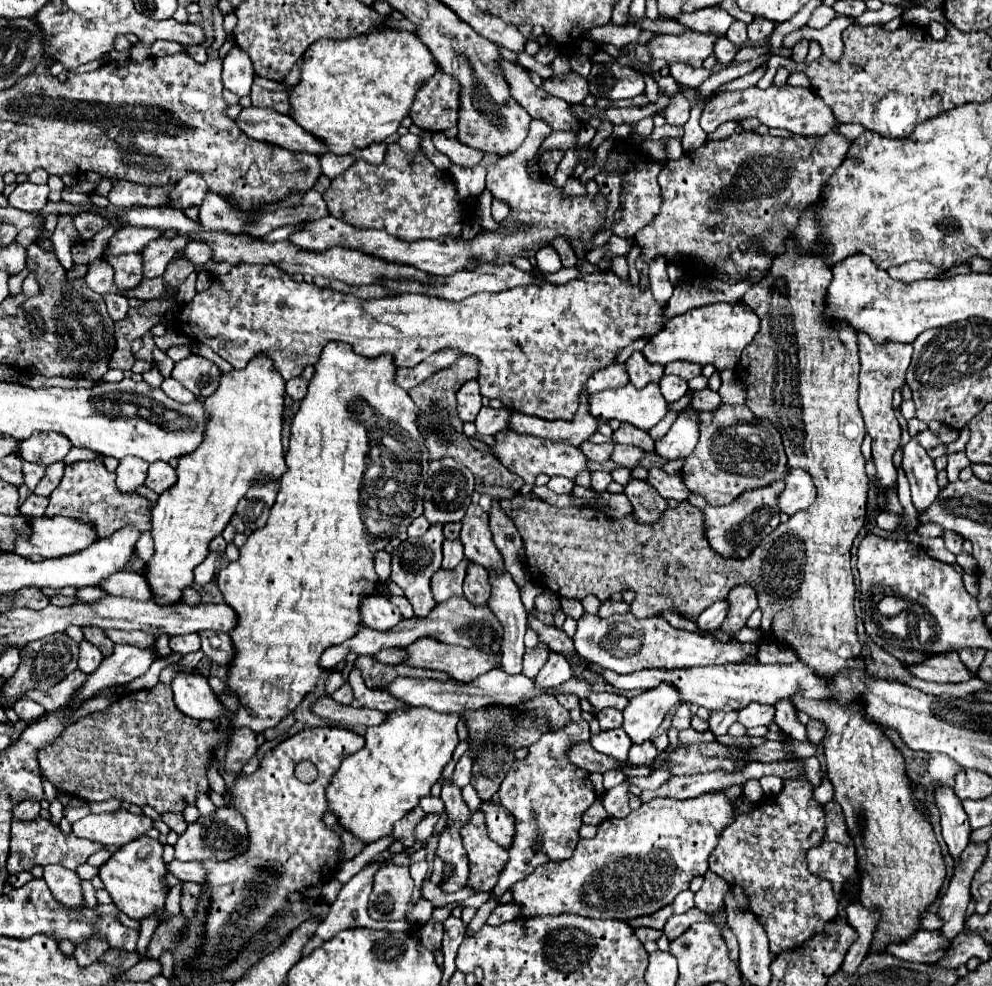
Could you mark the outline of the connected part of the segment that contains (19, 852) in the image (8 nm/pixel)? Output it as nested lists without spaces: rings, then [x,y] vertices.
[[[36,817],[34,821],[14,821],[12,823],[12,841],[10,841],[10,859],[8,859],[8,871],[30,871],[34,865],[50,865],[58,863],[68,869],[76,869],[78,865],[86,863],[86,859],[102,849],[100,843],[78,839],[74,833],[64,835],[58,827],[54,827],[50,821]]]

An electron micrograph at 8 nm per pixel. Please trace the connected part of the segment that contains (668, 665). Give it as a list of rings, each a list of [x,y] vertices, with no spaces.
[[[584,613],[578,619],[574,645],[580,655],[590,663],[596,663],[604,669],[616,673],[632,673],[638,669],[688,669],[702,665],[722,665],[722,663],[740,663],[746,655],[756,655],[756,643],[718,643],[712,635],[690,633],[684,629],[672,627],[662,617],[638,619],[632,613],[618,613],[612,619],[602,619],[592,613]]]

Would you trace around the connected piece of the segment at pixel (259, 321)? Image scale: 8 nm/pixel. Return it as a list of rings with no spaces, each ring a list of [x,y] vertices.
[[[236,265],[232,267],[230,273],[226,275],[216,275],[212,279],[212,285],[204,291],[204,293],[196,293],[196,297],[192,299],[192,303],[184,305],[182,307],[182,317],[178,317],[176,321],[176,327],[190,335],[194,341],[198,343],[206,343],[210,345],[220,357],[224,357],[232,367],[236,369],[242,369],[246,367],[246,363],[258,355],[258,353],[266,353],[272,357],[274,361],[274,367],[282,373],[282,377],[288,381],[292,377],[298,377],[302,373],[302,369],[306,365],[314,365],[320,357],[320,351],[322,347],[328,343],[328,341],[344,341],[344,343],[350,343],[354,347],[354,351],[358,355],[364,355],[364,357],[378,357],[382,353],[390,353],[394,357],[394,363],[398,367],[414,367],[418,365],[420,361],[424,361],[426,357],[430,357],[434,351],[440,351],[440,349],[458,349],[462,351],[464,355],[476,355],[480,359],[480,375],[478,375],[478,383],[480,383],[480,391],[484,397],[488,399],[500,399],[508,409],[514,409],[514,411],[522,411],[526,415],[536,415],[536,417],[542,417],[542,419],[548,419],[548,421],[554,421],[554,419],[566,419],[570,421],[576,411],[578,411],[578,395],[582,391],[582,385],[586,383],[586,379],[596,371],[596,367],[606,367],[614,361],[616,353],[626,347],[630,341],[638,339],[638,337],[650,337],[654,333],[658,333],[662,327],[664,327],[664,317],[662,317],[662,305],[656,303],[652,299],[652,293],[650,291],[644,291],[640,289],[640,285],[630,285],[630,283],[624,283],[620,281],[612,271],[602,271],[602,273],[592,273],[592,275],[586,275],[582,279],[574,279],[566,285],[550,285],[550,283],[544,283],[544,285],[520,285],[516,289],[508,289],[504,293],[476,293],[476,295],[470,295],[462,301],[446,301],[446,299],[440,299],[440,297],[428,297],[428,295],[412,295],[412,293],[404,293],[404,295],[394,295],[394,297],[384,297],[384,299],[368,299],[368,301],[362,301],[354,295],[346,295],[346,293],[340,293],[340,291],[334,291],[330,287],[316,287],[314,283],[306,283],[306,281],[294,281],[288,273],[284,273],[280,267],[276,265]]]

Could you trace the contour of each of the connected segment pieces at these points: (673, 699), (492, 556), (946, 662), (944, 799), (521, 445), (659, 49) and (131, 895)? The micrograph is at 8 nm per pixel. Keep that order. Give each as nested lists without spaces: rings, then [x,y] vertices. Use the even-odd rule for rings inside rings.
[[[664,681],[656,689],[642,691],[630,699],[628,707],[624,709],[622,729],[632,737],[632,743],[644,743],[660,727],[666,713],[680,703],[682,701],[676,687],[666,685]]]
[[[470,505],[468,513],[462,521],[460,541],[464,545],[466,559],[476,561],[486,569],[502,569],[504,561],[500,551],[492,541],[492,533],[488,527],[488,513],[482,511],[480,505]]]
[[[956,651],[938,653],[936,657],[930,657],[920,665],[910,665],[908,669],[918,679],[932,683],[962,683],[976,677],[976,673],[968,673],[968,669],[964,669],[964,663]]]
[[[940,785],[934,789],[934,801],[940,811],[940,825],[942,825],[942,837],[948,845],[948,851],[952,853],[954,861],[958,861],[960,853],[968,845],[970,835],[970,821],[964,813],[962,801],[956,797],[954,789],[948,785]]]
[[[510,429],[496,433],[494,453],[510,471],[518,473],[524,479],[524,483],[528,483],[528,485],[534,485],[534,481],[540,473],[546,473],[548,477],[562,475],[568,479],[576,479],[582,471],[590,471],[588,459],[584,457],[584,453],[580,453],[580,447],[572,447],[572,445],[564,445],[564,443],[552,443],[552,441],[532,437],[532,435],[518,435]]]
[[[686,31],[682,35],[654,33],[646,45],[648,53],[652,53],[652,59],[664,59],[668,65],[682,61],[692,67],[702,67],[704,59],[714,53],[716,39],[718,37],[714,35],[696,31]]]
[[[138,837],[128,845],[120,847],[112,857],[100,867],[100,879],[104,881],[106,891],[110,893],[112,901],[120,907],[122,913],[140,921],[148,917],[156,909],[164,909],[166,901],[166,887],[162,877],[166,875],[166,867],[162,861],[162,843],[152,837]]]

